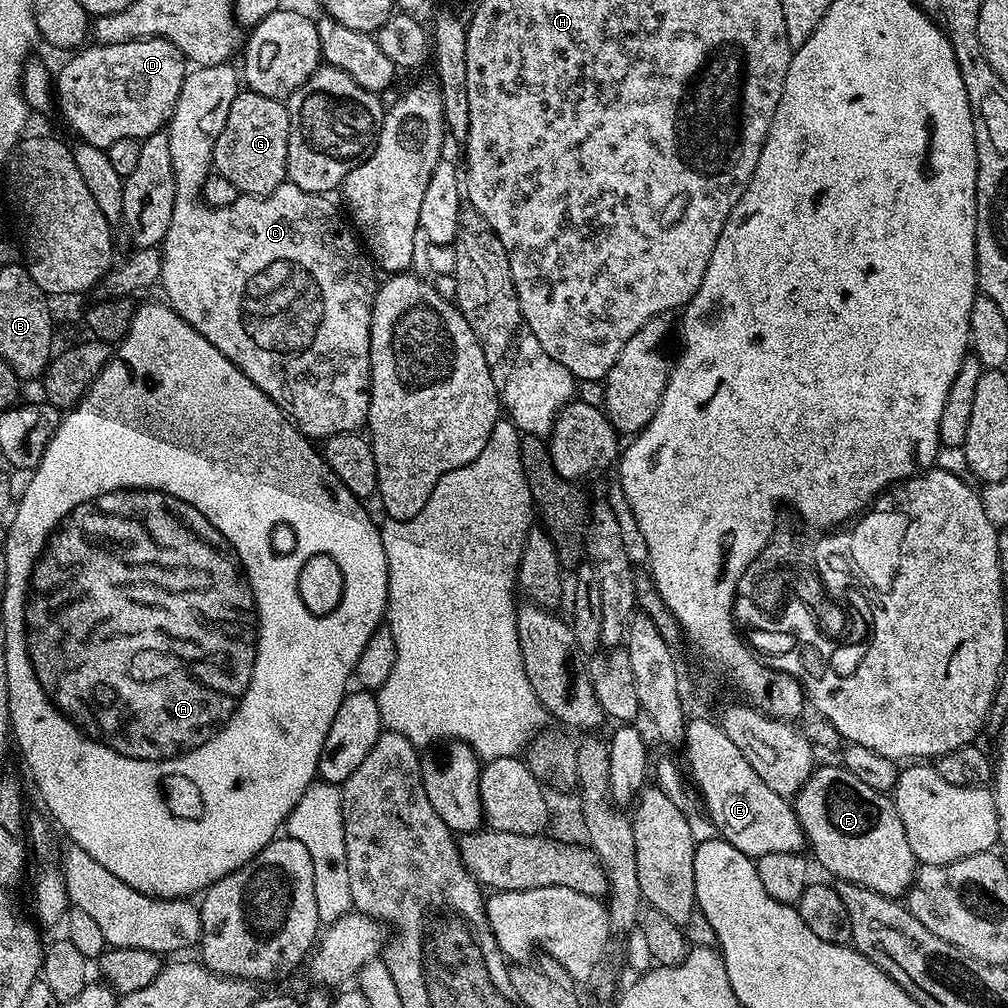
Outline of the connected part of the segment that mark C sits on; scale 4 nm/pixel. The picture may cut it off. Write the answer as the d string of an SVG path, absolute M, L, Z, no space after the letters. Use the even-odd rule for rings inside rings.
M231 63L218 66L193 67L185 75L184 85L178 94L178 102L174 106L174 114L169 118L166 131L170 138L170 160L174 162L174 182L176 183L176 201L174 202L174 214L170 218L170 226L164 235L162 245L162 270L158 281L159 287L164 287L163 299L169 308L182 317L198 334L206 338L258 390L262 390L280 409L284 415L293 421L301 434L316 442L323 442L334 434L343 432L360 432L368 423L368 407L372 397L372 367L370 366L370 326L372 325L372 307L376 301L376 289L378 287L378 269L369 253L362 247L357 233L350 227L349 221L340 217L340 212L328 201L327 195L318 192L307 192L290 182L279 184L269 195L246 196L241 195L230 206L210 206L204 201L202 189L209 171L212 168L212 151L216 136L226 126L226 114L230 114L230 105L234 98L242 90L242 80L232 69Z

